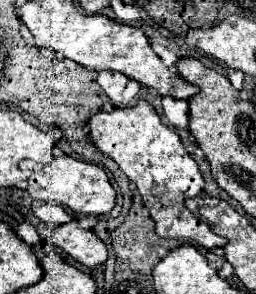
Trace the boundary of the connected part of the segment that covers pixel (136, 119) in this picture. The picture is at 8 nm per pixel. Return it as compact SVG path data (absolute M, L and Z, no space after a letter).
M139 100L135 106L97 112L89 120L89 130L93 144L111 160L115 160L121 172L137 186L145 208L155 220L155 232L161 238L193 240L207 250L227 244L223 236L217 236L201 220L195 220L195 216L183 206L185 198L199 196L199 192L203 190L203 176L197 162L181 144L179 134L161 122L149 102Z

